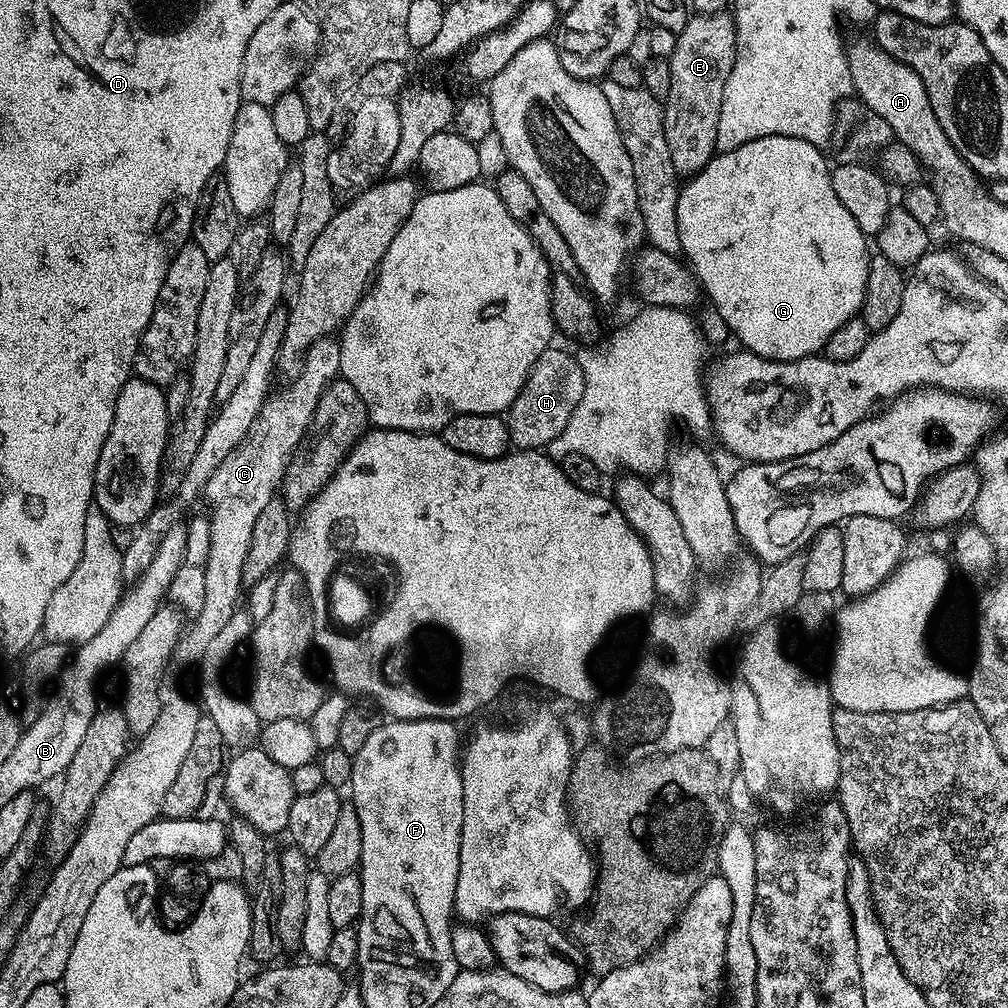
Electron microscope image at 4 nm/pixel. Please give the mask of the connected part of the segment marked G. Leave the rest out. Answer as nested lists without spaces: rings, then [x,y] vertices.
[[[767,136],[754,138],[754,142],[746,142],[729,152],[717,151],[712,160],[701,172],[689,176],[683,181],[677,194],[677,222],[680,252],[687,261],[696,279],[700,282],[703,295],[712,299],[711,307],[731,328],[731,335],[740,339],[745,349],[764,356],[768,360],[801,360],[807,356],[815,356],[823,349],[824,344],[846,322],[857,319],[860,307],[866,294],[866,274],[870,259],[870,244],[858,230],[858,222],[846,211],[846,206],[834,194],[830,164],[824,161],[825,153],[802,138],[789,136]]]

